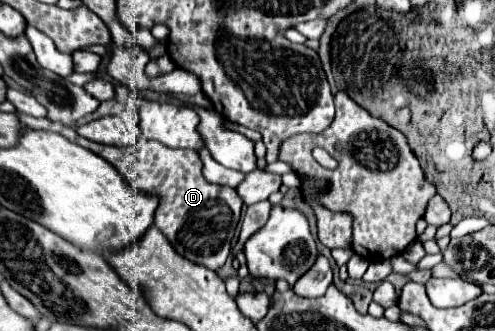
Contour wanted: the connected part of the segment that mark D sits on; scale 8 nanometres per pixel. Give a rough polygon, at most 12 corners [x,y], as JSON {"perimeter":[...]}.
{"perimeter":[[19,113],[157,193],[155,227],[193,263],[219,269],[239,223],[237,189],[209,183],[191,149],[87,141]]}

